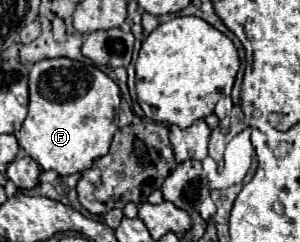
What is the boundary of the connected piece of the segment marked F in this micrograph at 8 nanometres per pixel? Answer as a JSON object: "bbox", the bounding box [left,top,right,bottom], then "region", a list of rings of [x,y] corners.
{"bbox":[18,57,120,175],"region":[[[64,57],[38,61],[32,65],[30,71],[30,105],[28,105],[28,117],[18,133],[18,143],[44,171],[52,169],[60,175],[82,173],[92,165],[94,159],[104,157],[108,153],[110,141],[118,131],[114,119],[115,109],[120,107],[120,103],[119,86],[100,69],[96,69],[92,63],[78,63]]]}

